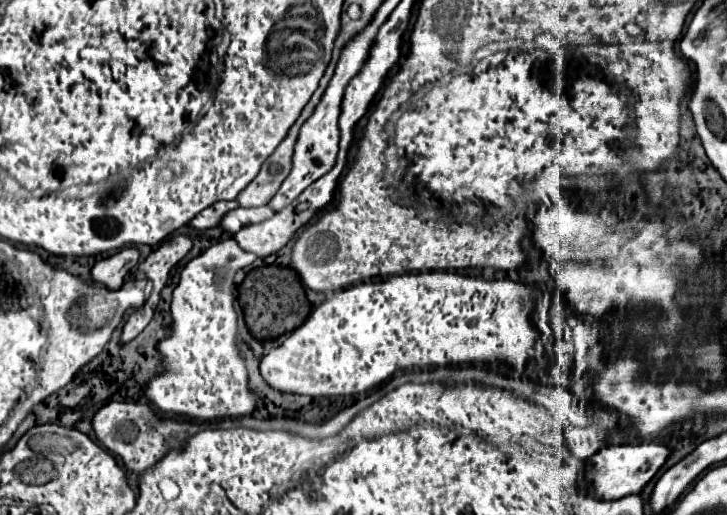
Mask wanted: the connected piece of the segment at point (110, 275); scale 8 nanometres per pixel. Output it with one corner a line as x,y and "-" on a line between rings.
125,247
115,255
95,263
95,267
91,269
91,277
93,281
103,283
109,289
119,289
123,285
125,275
139,263
139,257
141,253
137,247

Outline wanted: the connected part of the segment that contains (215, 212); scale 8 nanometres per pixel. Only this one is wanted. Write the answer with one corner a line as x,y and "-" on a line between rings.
219,201
217,205
211,205
209,209
203,209
193,221
189,221
191,227
195,229
209,229
209,227
217,227
219,221
223,219
225,213
229,213
231,209
237,209
239,203
237,201

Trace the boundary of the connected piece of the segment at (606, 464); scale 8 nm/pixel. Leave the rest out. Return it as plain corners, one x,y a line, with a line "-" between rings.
639,443
639,445
611,445
601,449
595,457
587,459
587,477
597,477
597,489
613,489
613,495
597,495
599,499
621,499
631,493
641,493
641,489
655,477
655,473
665,465
671,449
661,443

